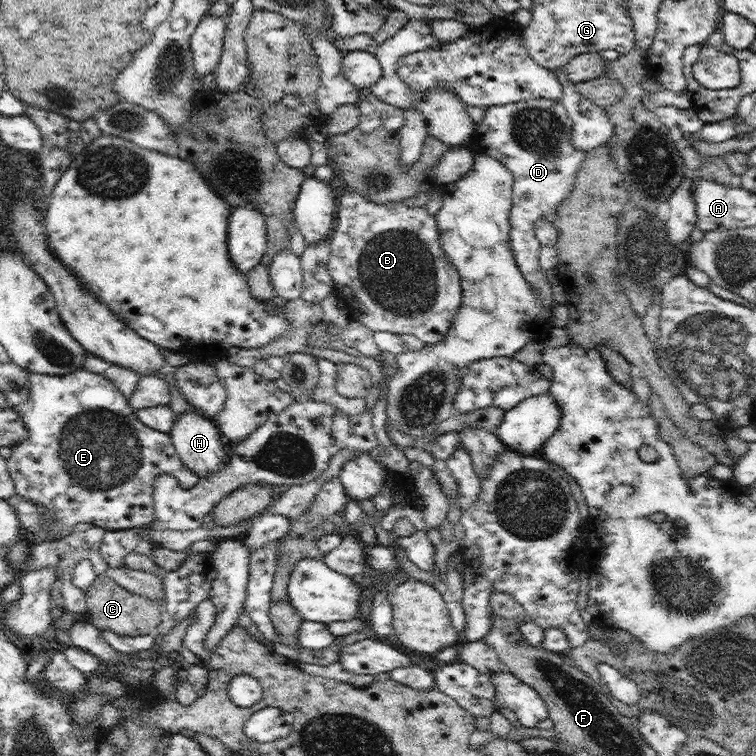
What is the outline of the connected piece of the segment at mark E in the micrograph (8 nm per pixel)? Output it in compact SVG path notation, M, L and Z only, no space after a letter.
M82 366L74 372L58 376L36 374L28 371L28 381L30 381L30 396L22 404L14 406L14 411L24 419L24 426L28 430L28 436L26 436L26 440L22 440L22 443L12 446L11 456L7 458L7 470L12 476L16 495L26 498L26 500L30 500L34 504L44 506L46 519L48 520L46 524L50 524L50 520L52 520L52 527L50 527L50 537L52 539L70 534L78 522L88 522L105 530L138 529L144 528L144 526L152 526L152 522L156 520L156 513L154 513L154 480L160 474L174 476L180 486L186 490L192 488L201 479L196 475L196 472L183 464L174 448L174 444L172 444L171 436L142 424L142 421L136 416L134 408L130 406L126 395L120 392L114 386L114 383L104 375L90 372Z

